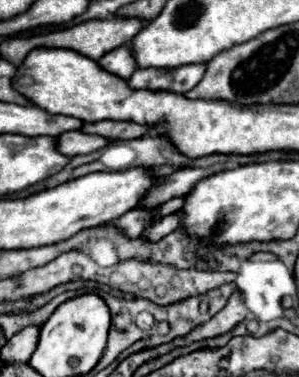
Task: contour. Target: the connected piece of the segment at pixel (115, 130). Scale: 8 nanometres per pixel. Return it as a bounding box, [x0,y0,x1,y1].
[81,120,149,140]

